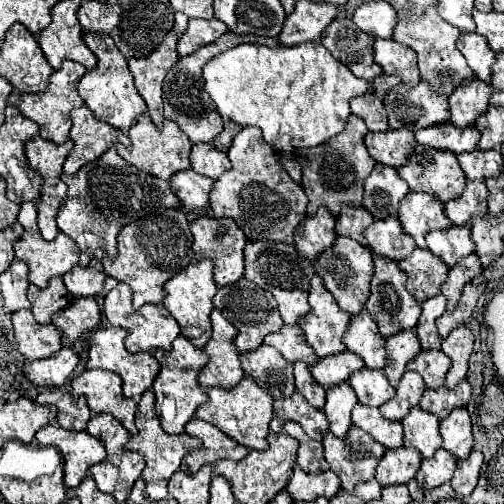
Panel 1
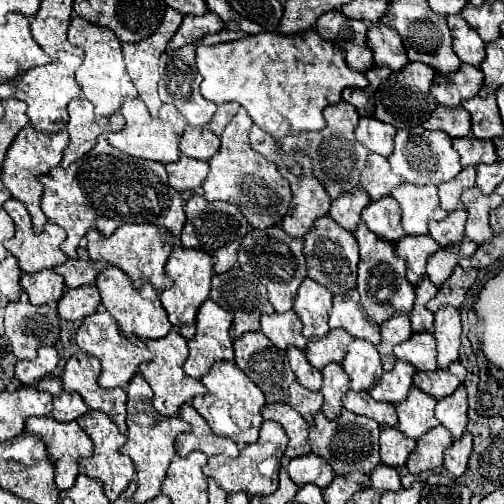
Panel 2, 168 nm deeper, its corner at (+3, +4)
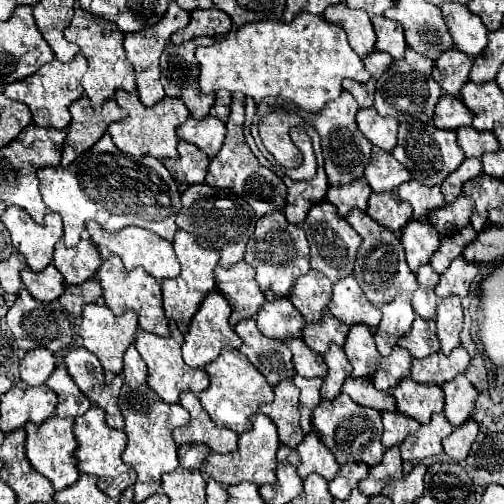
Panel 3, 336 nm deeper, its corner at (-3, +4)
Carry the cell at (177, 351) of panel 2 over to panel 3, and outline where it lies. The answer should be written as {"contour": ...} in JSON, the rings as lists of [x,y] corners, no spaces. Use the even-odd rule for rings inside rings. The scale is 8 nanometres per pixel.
{"contour":[[[168,323],[170,327],[170,337],[158,337],[146,331],[138,331],[136,333],[136,349],[142,355],[142,359],[146,361],[148,367],[148,385],[166,401],[166,403],[176,403],[182,391],[192,391],[192,393],[200,393],[210,385],[208,373],[204,369],[192,369],[182,361],[180,355],[180,347],[184,341],[184,335],[178,331],[176,323]]]}

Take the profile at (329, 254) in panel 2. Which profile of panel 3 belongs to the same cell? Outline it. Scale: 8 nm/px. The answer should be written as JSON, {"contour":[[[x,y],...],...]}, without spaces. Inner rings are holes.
{"contour":[[[322,199],[320,203],[314,203],[312,209],[308,211],[308,217],[304,219],[302,227],[304,227],[306,239],[310,243],[310,267],[312,269],[324,273],[332,283],[352,275],[352,267],[354,267],[354,261],[356,261],[360,237],[348,225],[348,221],[342,219],[336,213],[336,207],[332,207],[332,203],[328,203],[326,199]]]}

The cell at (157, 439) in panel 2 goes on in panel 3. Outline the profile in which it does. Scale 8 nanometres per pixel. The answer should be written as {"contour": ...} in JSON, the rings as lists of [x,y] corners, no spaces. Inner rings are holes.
{"contour":[[[128,347],[124,353],[124,385],[120,389],[118,407],[124,417],[124,433],[128,437],[126,451],[122,455],[122,461],[128,463],[138,479],[134,483],[134,503],[140,503],[148,499],[148,495],[154,495],[160,491],[160,477],[164,473],[170,473],[178,467],[178,447],[172,439],[172,431],[176,427],[182,427],[190,421],[188,411],[180,403],[164,403],[146,383],[146,367],[140,359],[140,353],[136,347]]]}

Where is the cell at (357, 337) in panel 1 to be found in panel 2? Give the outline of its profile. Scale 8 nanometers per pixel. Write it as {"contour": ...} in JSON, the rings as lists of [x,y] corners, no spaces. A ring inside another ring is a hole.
{"contour":[[[352,289],[346,295],[334,297],[334,307],[330,309],[328,323],[332,329],[348,331],[354,339],[364,339],[372,345],[380,343],[380,327],[364,315],[360,295],[356,289]]]}

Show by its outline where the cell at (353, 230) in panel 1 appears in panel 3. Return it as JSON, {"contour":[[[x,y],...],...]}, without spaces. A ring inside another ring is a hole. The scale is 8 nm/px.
{"contour":[[[356,179],[356,183],[348,183],[344,187],[328,187],[326,199],[338,209],[340,217],[346,217],[352,209],[366,211],[368,199],[372,195],[372,187],[366,179]]]}

